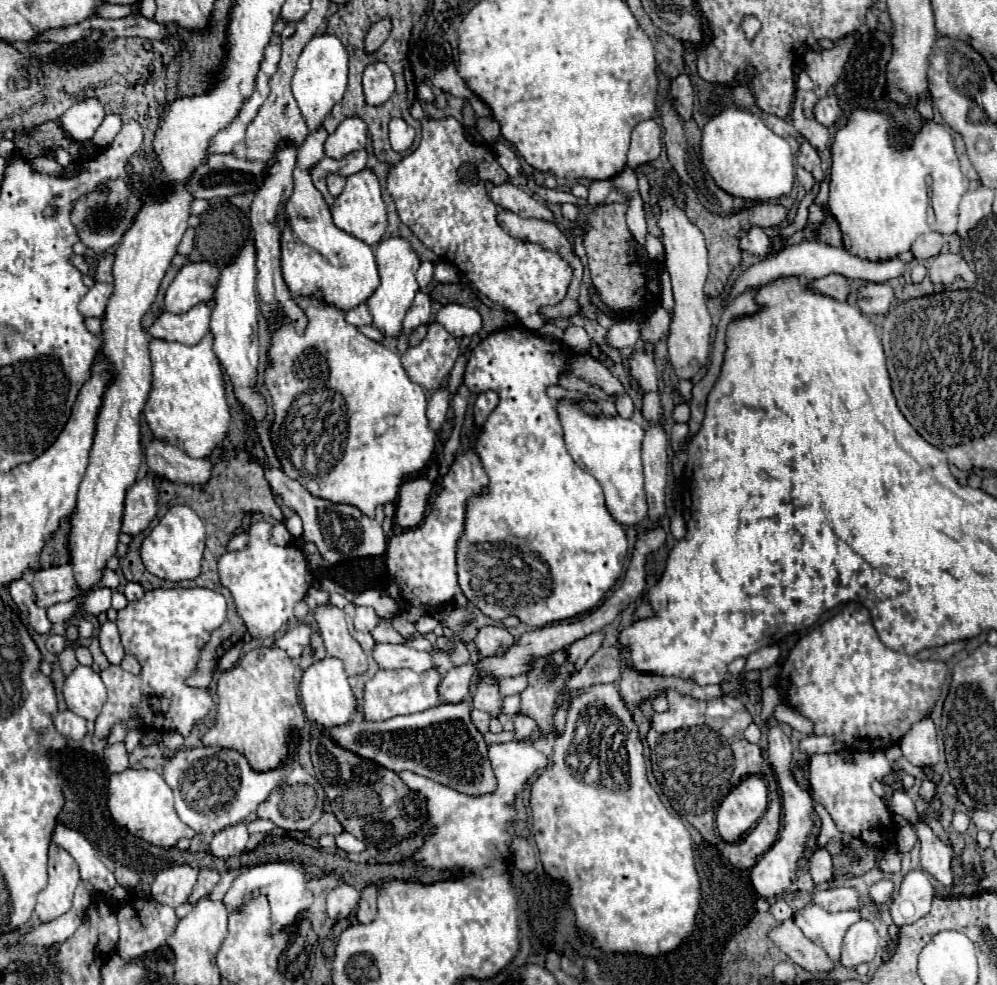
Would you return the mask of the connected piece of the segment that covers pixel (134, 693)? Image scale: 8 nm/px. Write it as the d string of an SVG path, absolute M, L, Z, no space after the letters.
M158 588L146 592L142 600L128 602L128 606L118 612L116 624L124 650L140 660L142 672L134 680L130 674L113 675L113 669L101 672L107 700L96 718L94 736L106 738L116 720L124 720L128 724L132 706L140 708L140 724L158 730L176 730L182 736L188 736L192 726L212 708L212 696L206 692L206 688L184 686L184 678L194 672L202 646L208 642L210 632L224 622L224 616L226 600L208 590Z

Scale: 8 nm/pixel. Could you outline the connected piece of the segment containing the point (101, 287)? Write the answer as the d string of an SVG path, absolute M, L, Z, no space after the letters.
M96 282L88 294L80 300L78 304L78 310L82 312L82 316L94 316L94 318L102 318L104 312L106 312L106 306L108 306L108 300L114 292L114 286L112 284L102 284L102 282Z

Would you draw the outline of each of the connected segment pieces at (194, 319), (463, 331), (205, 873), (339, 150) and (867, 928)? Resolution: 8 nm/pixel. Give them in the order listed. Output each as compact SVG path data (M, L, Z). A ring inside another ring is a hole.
M200 302L186 314L162 312L148 332L154 338L174 340L194 346L210 332L210 316L212 316L212 308L206 302Z
M446 304L440 308L436 318L454 338L472 338L482 328L482 318L474 308L460 304Z
M200 870L198 880L196 880L196 888L192 890L192 896L188 898L188 904L194 904L198 898L212 892L216 884L218 884L218 874L214 870Z
M350 116L336 128L336 132L328 136L324 152L328 158L340 160L354 150L364 148L366 142L368 142L368 124L358 116Z
M858 920L852 924L844 936L840 964L844 968L856 968L858 964L870 964L876 956L878 932L870 920Z

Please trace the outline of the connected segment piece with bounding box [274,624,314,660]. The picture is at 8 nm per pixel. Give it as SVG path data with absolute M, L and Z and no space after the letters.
M296 624L296 626L292 626L282 638L276 638L274 646L286 650L292 660L298 660L300 654L302 654L302 650L310 644L312 632L314 632L314 630L312 630L308 624Z

